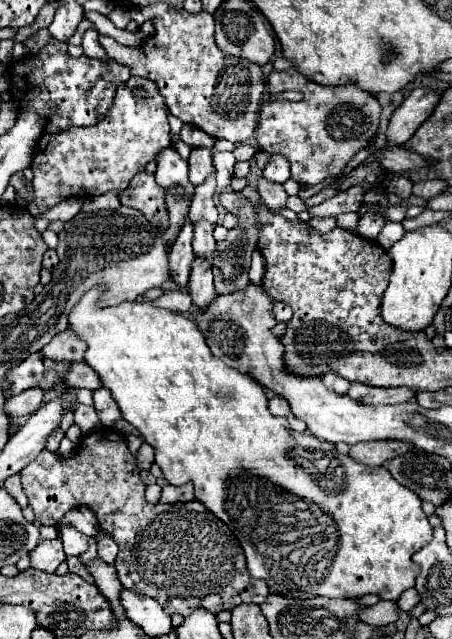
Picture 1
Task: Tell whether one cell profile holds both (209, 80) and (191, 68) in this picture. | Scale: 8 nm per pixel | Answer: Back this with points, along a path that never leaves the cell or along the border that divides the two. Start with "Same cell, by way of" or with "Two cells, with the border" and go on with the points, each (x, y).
Same cell, by way of (200, 81)

